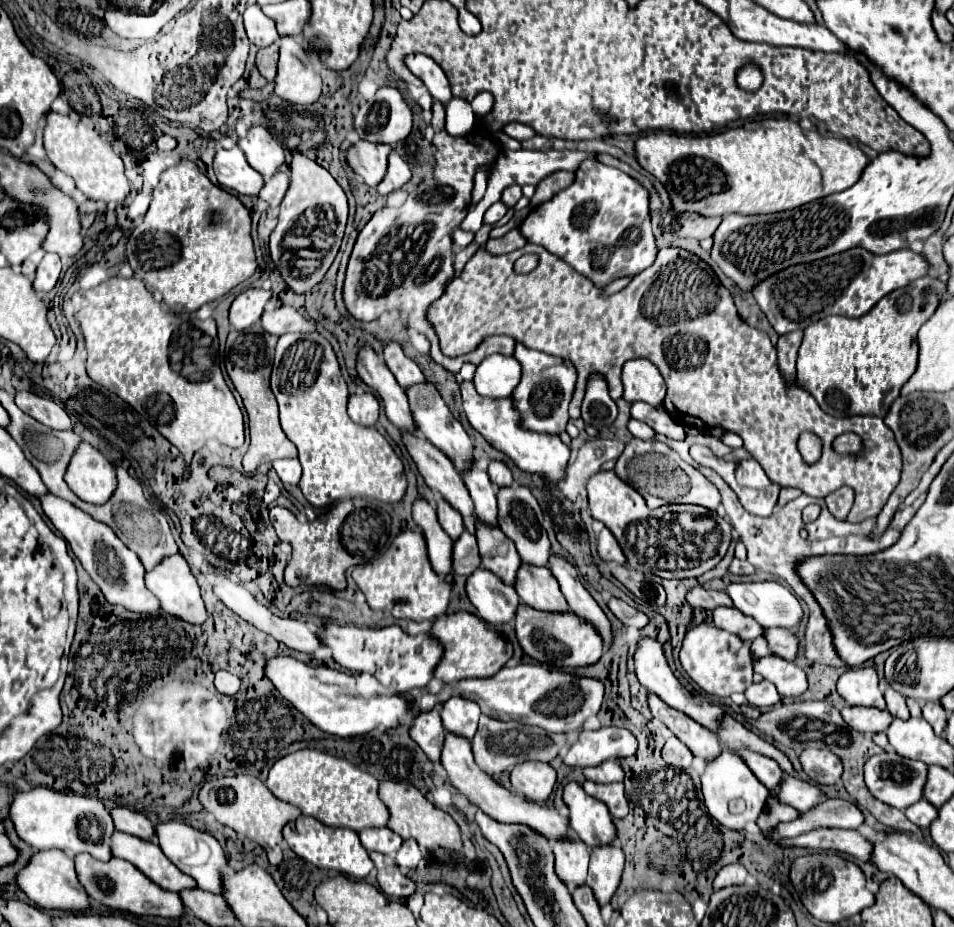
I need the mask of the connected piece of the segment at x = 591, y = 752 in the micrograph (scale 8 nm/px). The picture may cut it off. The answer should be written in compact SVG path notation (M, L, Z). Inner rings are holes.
M627 728L581 730L563 762L571 768L597 766L609 758L627 758L637 752L637 738Z

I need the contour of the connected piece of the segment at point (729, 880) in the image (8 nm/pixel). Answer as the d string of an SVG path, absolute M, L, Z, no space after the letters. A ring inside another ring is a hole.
M731 864L725 866L713 880L713 888L721 890L725 886L733 886L733 884L743 884L747 878L747 870L741 864Z

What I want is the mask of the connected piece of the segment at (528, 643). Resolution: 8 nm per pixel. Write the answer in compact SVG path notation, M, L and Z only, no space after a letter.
M519 604L515 630L523 652L541 664L547 664L549 668L587 666L597 662L603 652L603 640L599 632L587 620L581 620L575 612L543 612L527 604Z

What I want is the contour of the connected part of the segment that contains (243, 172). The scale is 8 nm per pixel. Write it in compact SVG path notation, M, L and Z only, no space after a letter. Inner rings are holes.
M237 146L231 150L219 150L213 168L219 184L237 194L257 196L265 184L263 176L247 164L243 152Z

